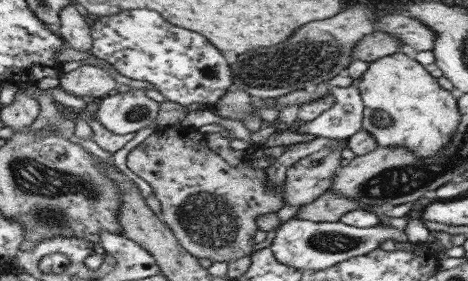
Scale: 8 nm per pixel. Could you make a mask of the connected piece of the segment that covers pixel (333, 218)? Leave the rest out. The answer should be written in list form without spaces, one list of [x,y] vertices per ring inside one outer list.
[[[331,190],[320,194],[315,200],[302,205],[297,211],[296,218],[309,220],[309,222],[337,222],[343,213],[357,208],[373,210],[369,206],[363,206],[355,200],[345,200],[343,196],[335,196]]]

